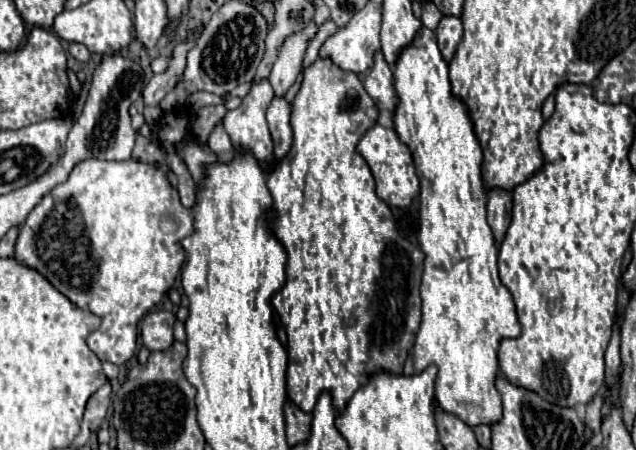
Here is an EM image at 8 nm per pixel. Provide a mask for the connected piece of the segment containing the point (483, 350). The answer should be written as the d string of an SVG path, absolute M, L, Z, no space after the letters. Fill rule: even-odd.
M423 27L413 43L409 47L405 47L393 67L393 77L395 77L395 91L399 95L399 107L395 109L395 131L399 135L399 139L411 149L413 153L413 161L415 161L415 167L417 167L417 175L421 179L421 207L419 207L419 247L421 251L425 253L425 271L423 271L423 283L421 283L421 299L423 299L423 319L421 319L421 327L417 331L417 337L415 337L415 347L413 347L413 365L415 365L415 373L421 373L425 371L429 365L435 365L439 371L437 371L437 381L435 381L435 397L437 397L437 403L439 407L445 411L445 413L451 413L451 415L457 415L463 423L467 423L469 427L477 427L477 425L495 425L501 421L503 417L503 409L501 409L501 397L495 389L495 379L497 379L497 373L499 373L499 363L497 363L497 349L499 349L499 343L503 339L517 339L521 335L521 325L517 321L517 315L515 315L515 303L509 295L509 291L503 287L501 279L499 279L499 271L497 271L497 253L499 253L499 247L495 245L495 239L493 239L493 233L491 233L491 227L487 225L487 213L485 213L485 205L487 205L487 193L485 193L485 187L483 187L483 181L481 181L481 159L483 159L483 151L481 151L481 145L473 133L473 125L471 125L471 119L469 119L469 113L465 109L465 105L455 99L451 95L451 83L449 83L449 65L443 61L441 57L441 51L437 47L437 37L435 37L435 31Z

